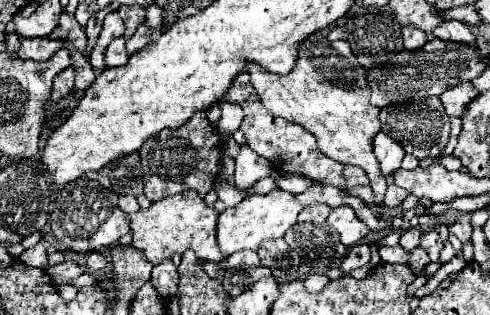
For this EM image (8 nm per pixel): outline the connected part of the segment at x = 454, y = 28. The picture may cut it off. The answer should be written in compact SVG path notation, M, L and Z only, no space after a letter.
M442 21L434 29L434 37L446 39L446 41L466 41L466 43L474 41L472 31L462 21Z

